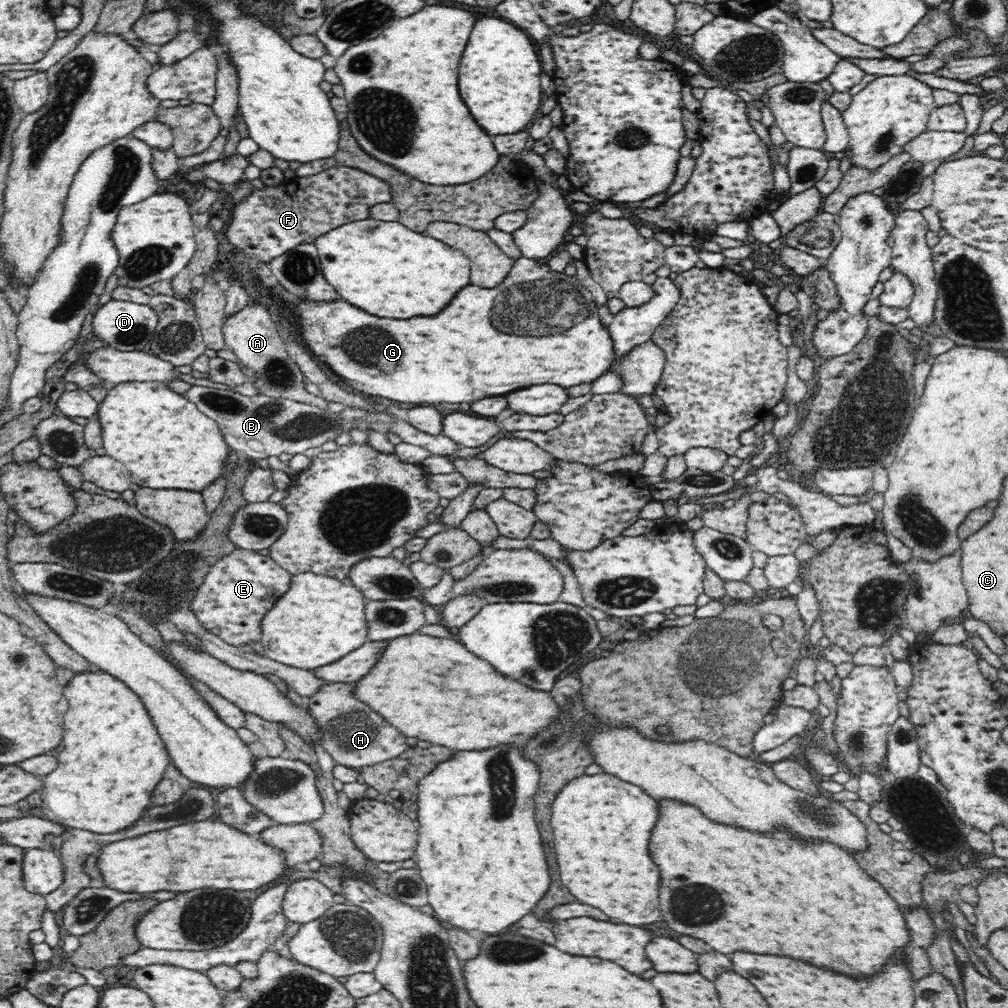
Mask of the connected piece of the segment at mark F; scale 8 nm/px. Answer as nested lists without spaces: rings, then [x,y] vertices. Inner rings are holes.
[[[338,164],[314,176],[304,178],[296,176],[295,179],[283,181],[275,187],[255,189],[248,198],[234,207],[229,226],[226,228],[226,238],[230,244],[240,248],[244,254],[268,263],[272,258],[284,254],[287,250],[292,250],[298,244],[314,243],[318,236],[341,227],[343,224],[367,219],[370,216],[370,208],[375,204],[390,203],[392,199],[394,198],[391,186],[385,180],[356,168]]]

